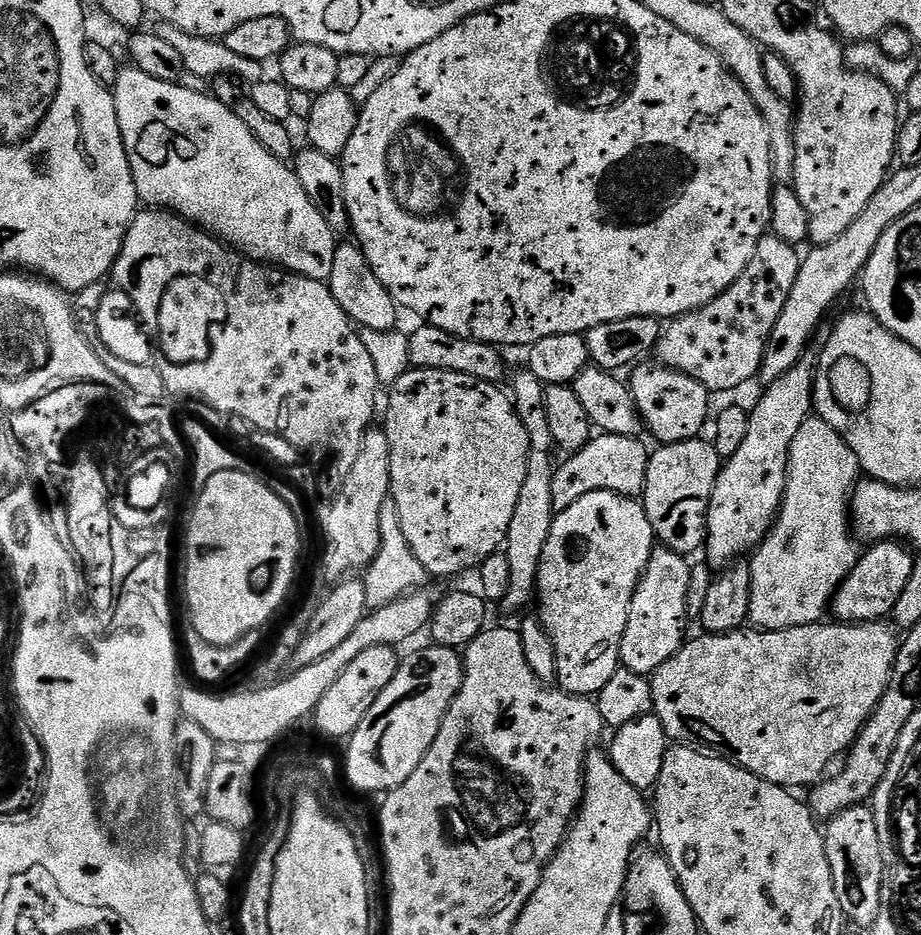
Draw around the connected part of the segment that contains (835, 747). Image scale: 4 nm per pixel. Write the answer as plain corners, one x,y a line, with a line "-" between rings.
817,622
806,626
794,626
777,632
763,630
741,630
738,632
718,632
700,634
697,640
689,639
684,647
674,654
657,672
652,673
652,707
654,715
662,722
669,741
699,746
709,753
722,756
732,764
737,764
750,774
766,782
774,782
789,790
800,790
803,784
815,785
825,779
826,773
847,753
858,738
862,726
872,717
872,711
878,706
888,680
892,677
892,668
896,664
898,647
897,629
888,622
871,624
845,624
843,622

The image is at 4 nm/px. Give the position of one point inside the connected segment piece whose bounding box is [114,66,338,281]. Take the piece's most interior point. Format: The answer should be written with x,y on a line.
190,154

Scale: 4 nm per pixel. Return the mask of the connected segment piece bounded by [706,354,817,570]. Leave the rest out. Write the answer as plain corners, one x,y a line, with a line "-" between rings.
806,354
782,378
763,389
760,401
751,405
748,421
750,426
746,429
746,439
742,446
734,450
734,454
723,461
718,478
714,482
714,494
710,494
708,507
708,538
706,541
707,563
713,569
720,570
732,563
733,560
743,557
760,547
764,537
772,531
776,516
780,513
780,503
784,500
784,487
788,481
788,451
792,445
794,434
813,415
812,395
816,381
817,357

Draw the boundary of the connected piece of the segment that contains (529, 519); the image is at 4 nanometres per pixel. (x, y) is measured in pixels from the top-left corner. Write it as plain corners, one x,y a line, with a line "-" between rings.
521,370
512,380
512,388
516,412
520,415
522,426
526,426
530,438
530,454
526,466
526,482
522,482
522,494
518,494
518,506
514,506
514,518
510,518
508,537
502,545
504,557
510,562
510,586
502,601
502,607
508,612
516,612
519,608
526,607
531,600
533,603
542,550
546,550
546,538
550,538
550,526
554,515
550,498
554,445
550,434
550,422
546,422
545,385
541,384
534,373

